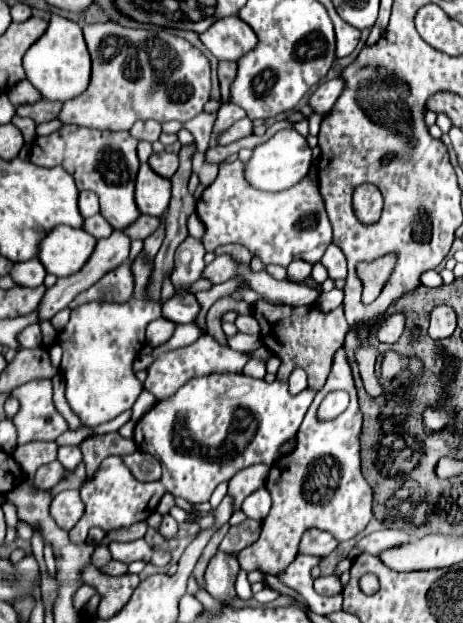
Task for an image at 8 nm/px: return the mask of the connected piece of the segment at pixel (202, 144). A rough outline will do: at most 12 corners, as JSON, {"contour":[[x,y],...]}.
{"contour":[[201,114],[185,128],[197,142],[197,152],[205,152],[215,114]]}

